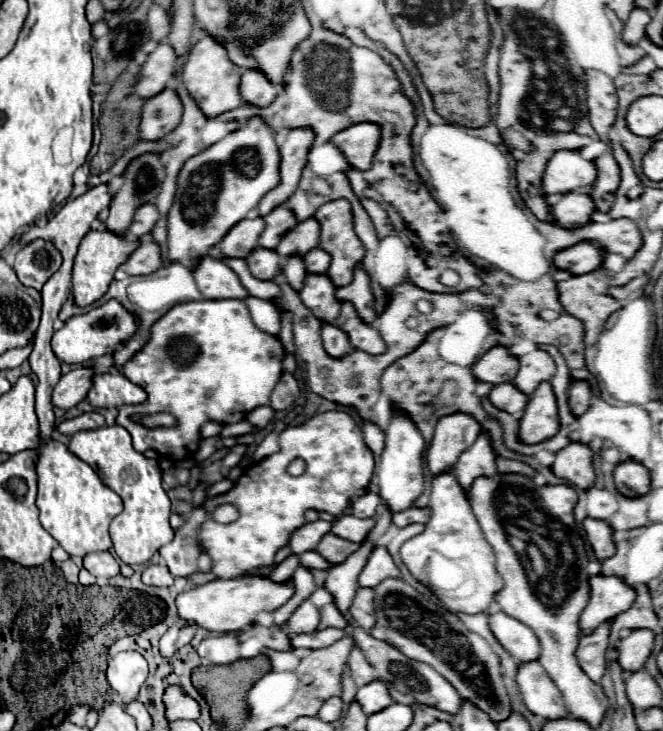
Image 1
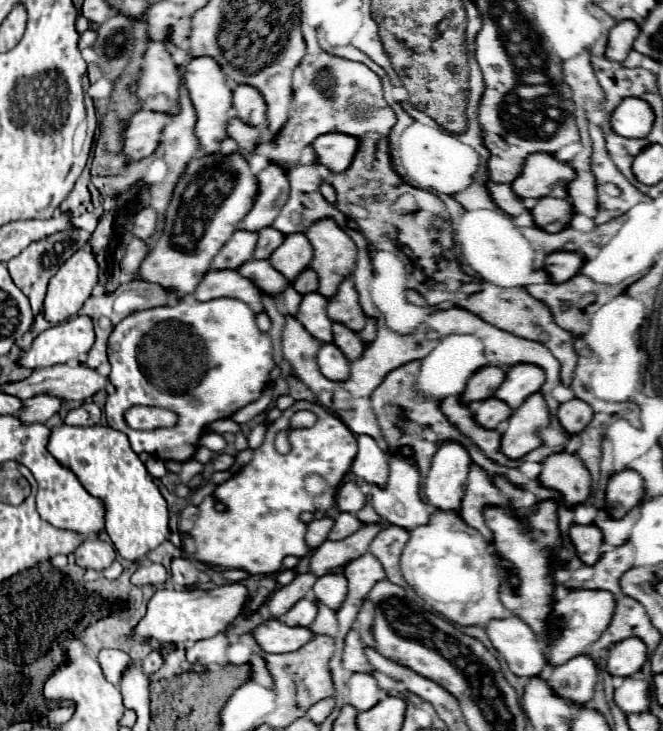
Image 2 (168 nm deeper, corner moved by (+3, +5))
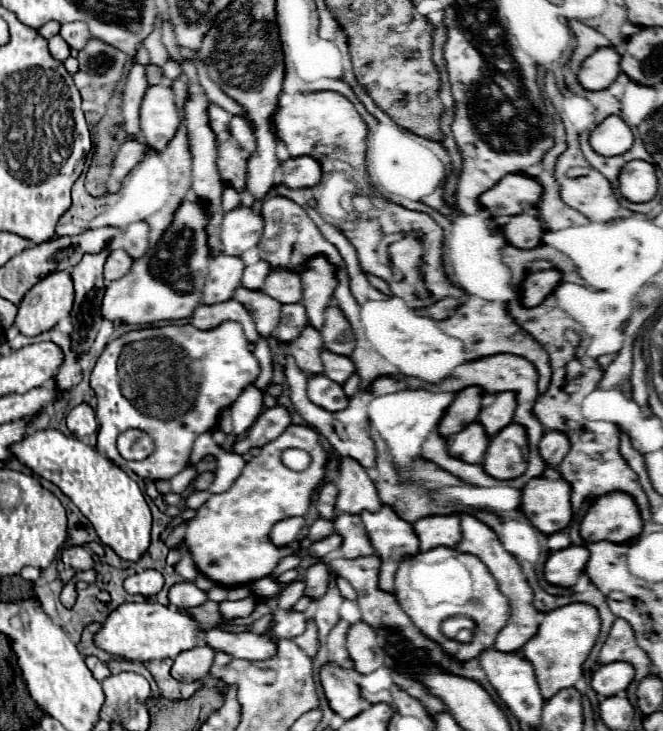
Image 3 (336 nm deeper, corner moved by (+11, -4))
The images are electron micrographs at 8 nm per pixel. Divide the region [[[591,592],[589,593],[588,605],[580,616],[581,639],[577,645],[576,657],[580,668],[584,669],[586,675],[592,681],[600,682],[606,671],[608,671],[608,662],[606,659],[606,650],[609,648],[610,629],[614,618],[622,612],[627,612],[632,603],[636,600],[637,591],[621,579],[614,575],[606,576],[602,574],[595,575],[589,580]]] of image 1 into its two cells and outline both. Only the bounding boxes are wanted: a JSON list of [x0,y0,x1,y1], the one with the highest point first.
[[580,575,637,636],[576,618,614,682]]

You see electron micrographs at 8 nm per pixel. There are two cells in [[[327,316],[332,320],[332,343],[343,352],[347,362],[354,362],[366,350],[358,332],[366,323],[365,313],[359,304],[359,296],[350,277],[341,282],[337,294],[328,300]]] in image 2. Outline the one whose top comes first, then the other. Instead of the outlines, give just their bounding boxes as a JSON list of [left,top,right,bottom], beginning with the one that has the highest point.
[[326,277,365,332],[332,323,366,362]]

